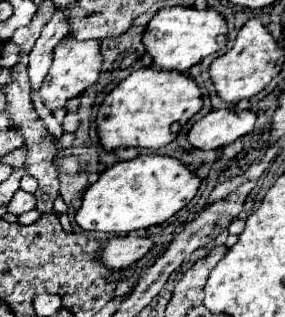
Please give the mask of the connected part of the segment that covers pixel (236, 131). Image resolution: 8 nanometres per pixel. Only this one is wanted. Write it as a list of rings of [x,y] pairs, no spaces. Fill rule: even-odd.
[[[221,109],[199,119],[187,139],[197,149],[219,149],[253,131],[257,115],[253,111]]]

